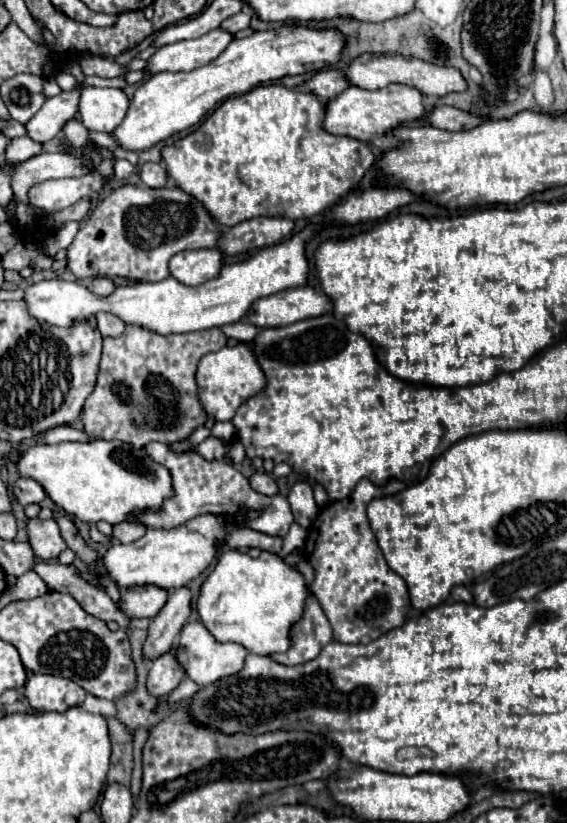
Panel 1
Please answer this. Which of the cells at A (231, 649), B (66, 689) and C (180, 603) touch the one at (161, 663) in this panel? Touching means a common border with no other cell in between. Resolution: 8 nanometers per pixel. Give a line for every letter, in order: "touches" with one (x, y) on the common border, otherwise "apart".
A: touches (180, 661)
B: apart
C: touches (163, 653)

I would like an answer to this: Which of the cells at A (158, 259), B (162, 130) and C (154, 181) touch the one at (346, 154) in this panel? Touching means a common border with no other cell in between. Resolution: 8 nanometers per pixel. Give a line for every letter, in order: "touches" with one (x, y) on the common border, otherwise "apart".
A: touches (201, 203)
B: touches (241, 94)
C: touches (167, 171)

